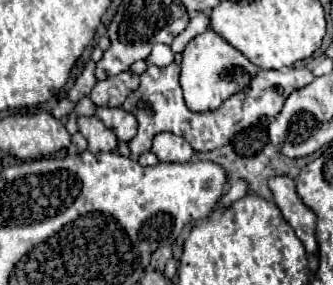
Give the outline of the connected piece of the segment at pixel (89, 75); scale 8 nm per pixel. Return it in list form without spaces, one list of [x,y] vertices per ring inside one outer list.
[[[91,60],[91,62],[87,62],[83,74],[77,78],[75,86],[69,90],[67,98],[69,98],[71,102],[79,102],[83,96],[87,96],[87,94],[91,92],[91,88],[95,86],[95,82],[97,82],[97,80],[95,80],[95,62]]]

